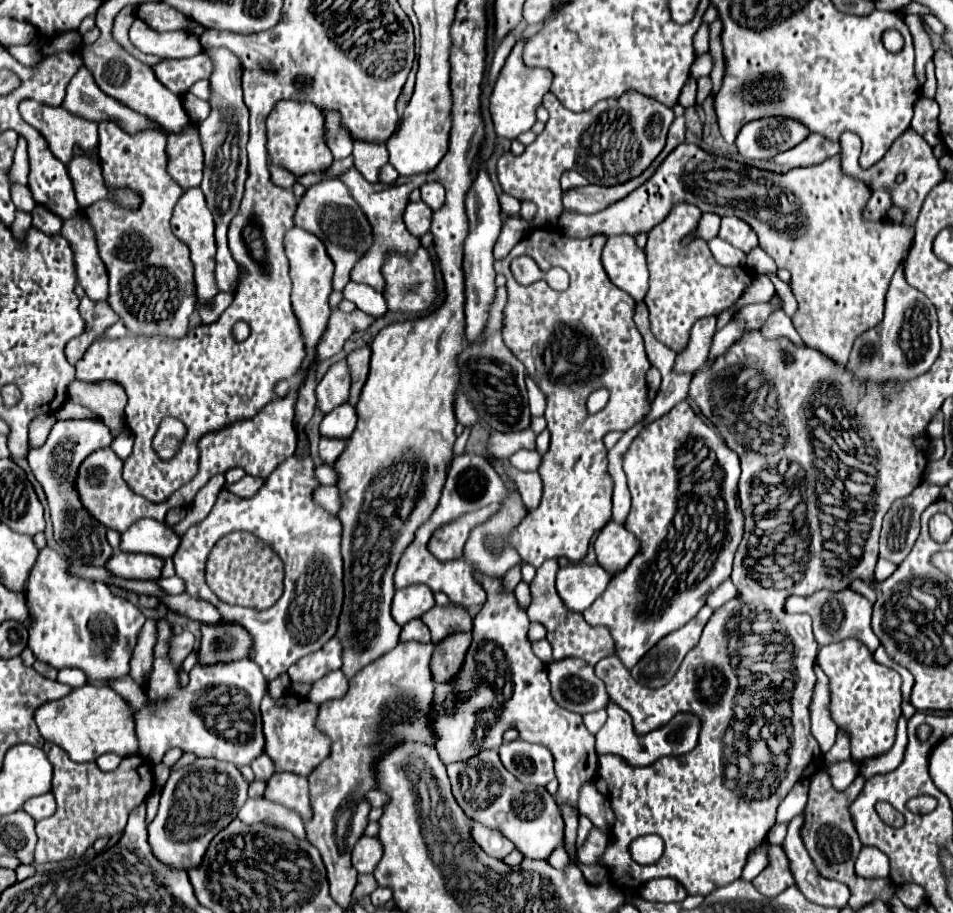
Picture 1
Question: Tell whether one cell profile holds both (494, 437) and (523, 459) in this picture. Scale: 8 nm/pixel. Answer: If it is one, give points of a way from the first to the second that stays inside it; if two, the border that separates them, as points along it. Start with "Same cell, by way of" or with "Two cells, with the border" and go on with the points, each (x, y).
Two cells, with the border (509, 459), (510, 456), (512, 456), (512, 454), (515, 454), (518, 450), (536, 450)

